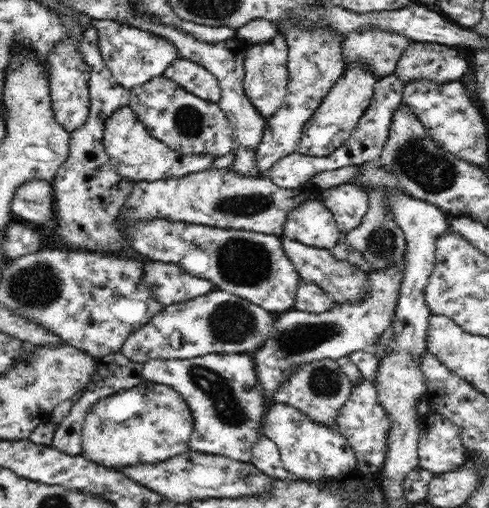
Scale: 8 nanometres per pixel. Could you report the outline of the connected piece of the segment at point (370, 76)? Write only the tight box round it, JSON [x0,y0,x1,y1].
[296,61,381,155]

